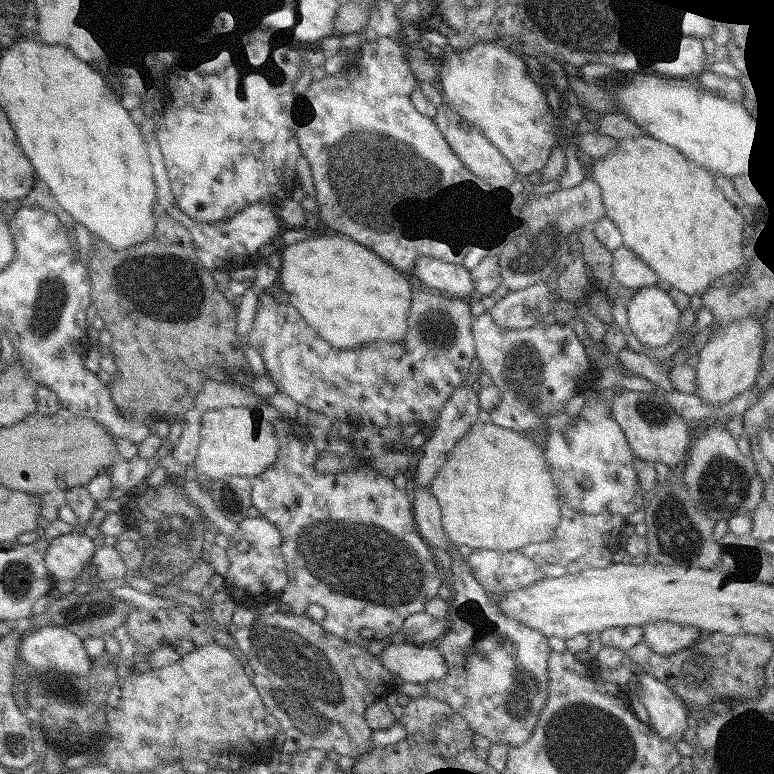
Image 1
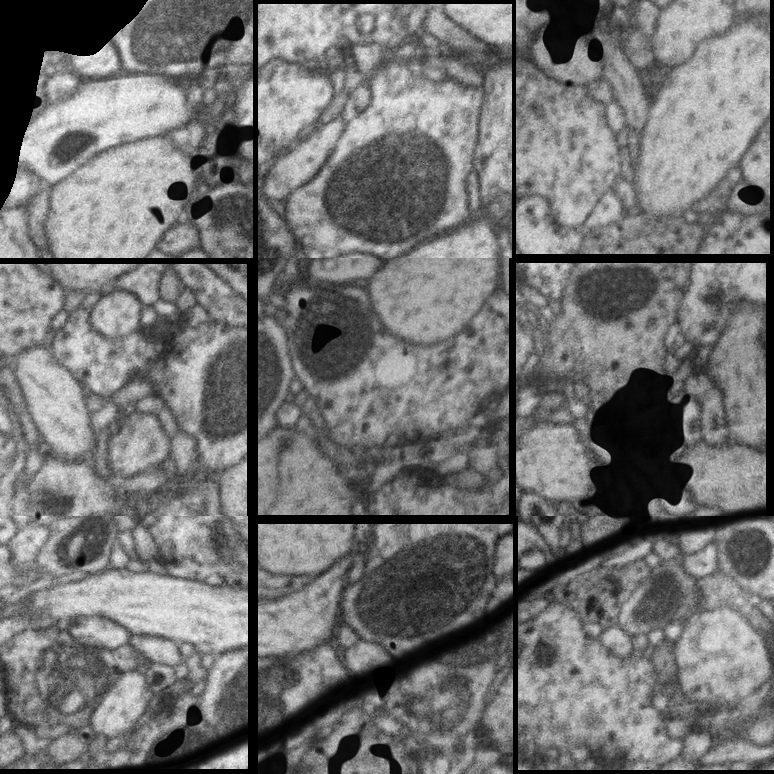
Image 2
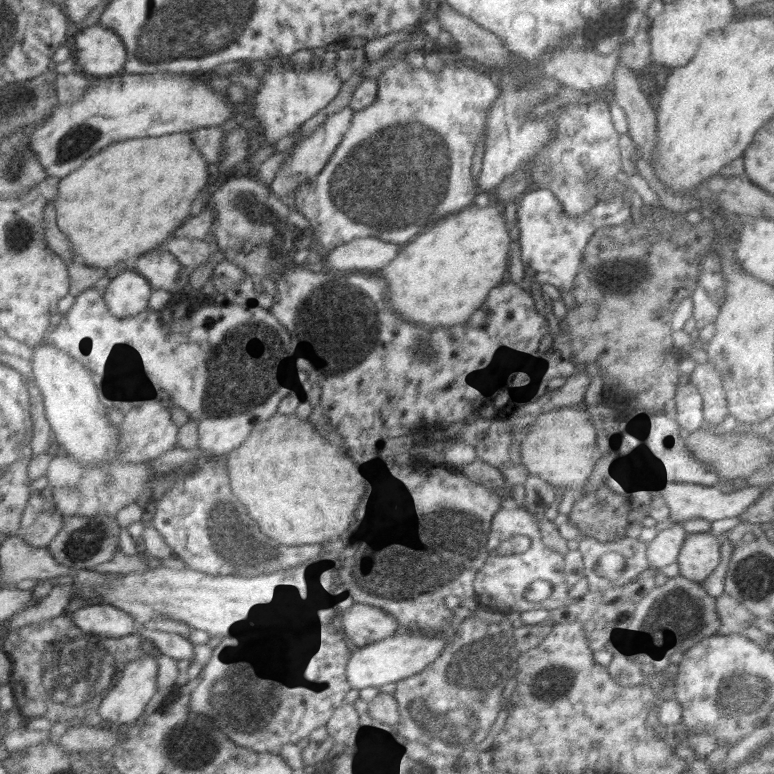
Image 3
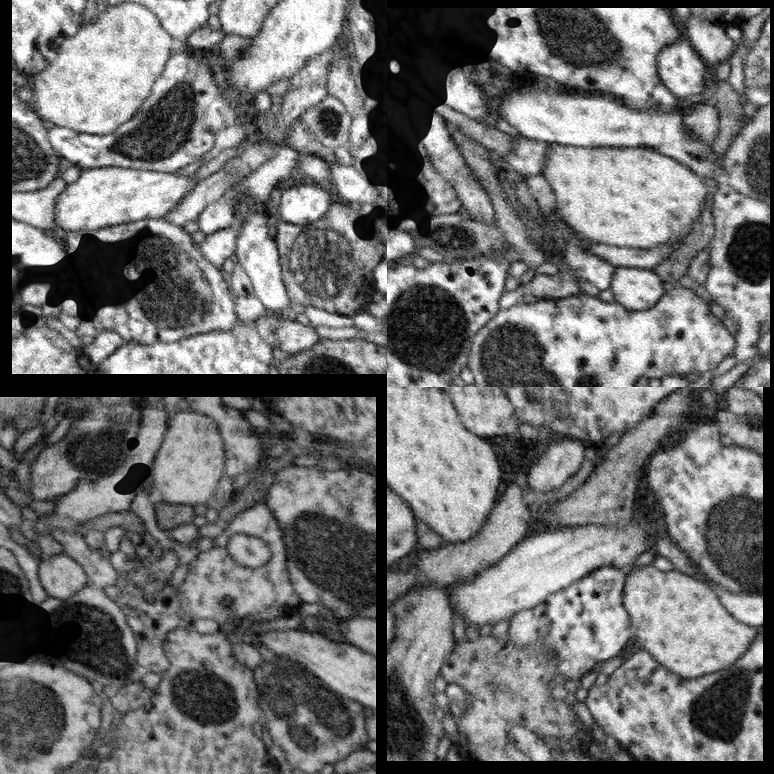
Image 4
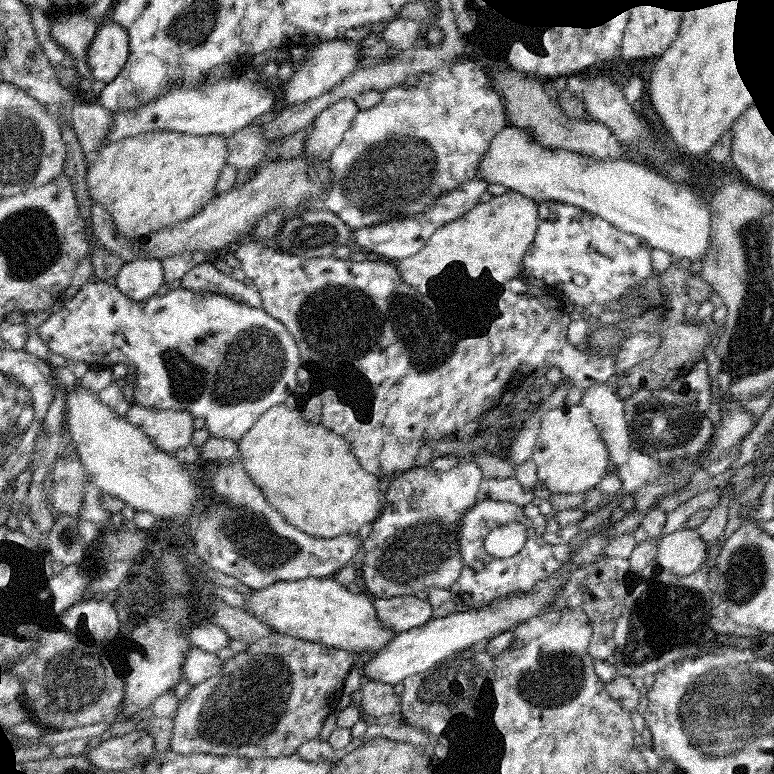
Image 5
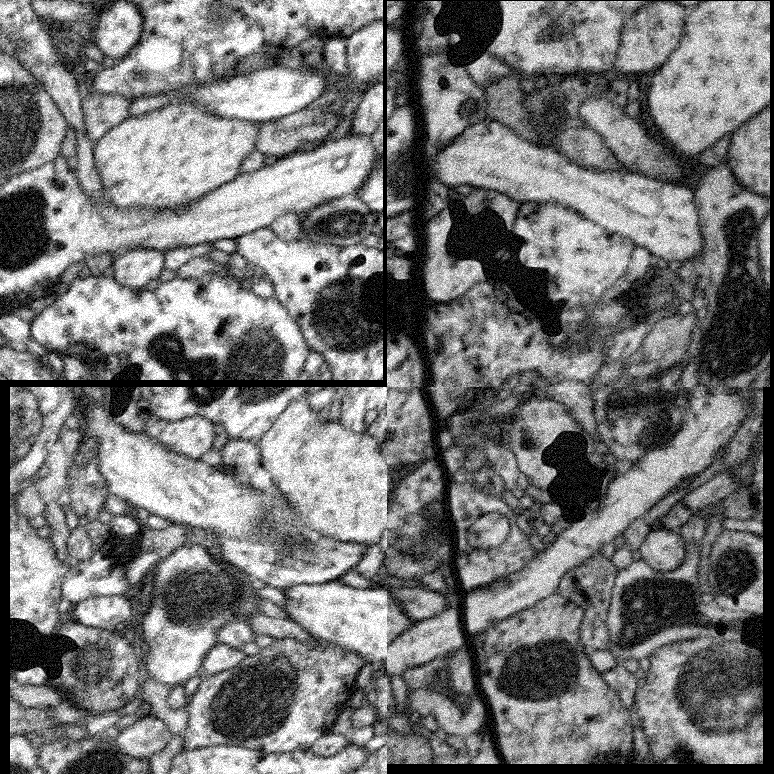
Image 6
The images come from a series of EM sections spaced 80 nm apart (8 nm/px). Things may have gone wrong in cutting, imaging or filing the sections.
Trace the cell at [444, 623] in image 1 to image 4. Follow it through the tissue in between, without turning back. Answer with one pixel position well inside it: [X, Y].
[36, 209]

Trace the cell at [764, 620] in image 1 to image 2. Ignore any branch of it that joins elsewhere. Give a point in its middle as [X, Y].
[212, 619]

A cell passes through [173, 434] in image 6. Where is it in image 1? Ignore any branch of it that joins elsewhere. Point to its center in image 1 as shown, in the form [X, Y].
[656, 433]

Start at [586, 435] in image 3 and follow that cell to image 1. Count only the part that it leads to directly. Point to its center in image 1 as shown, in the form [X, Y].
[235, 442]

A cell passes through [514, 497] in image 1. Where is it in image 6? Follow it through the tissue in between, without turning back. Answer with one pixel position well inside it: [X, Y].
[341, 485]

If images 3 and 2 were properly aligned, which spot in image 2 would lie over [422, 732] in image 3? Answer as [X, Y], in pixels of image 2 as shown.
[408, 712]

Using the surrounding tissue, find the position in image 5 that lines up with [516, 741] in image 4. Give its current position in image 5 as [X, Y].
[638, 356]

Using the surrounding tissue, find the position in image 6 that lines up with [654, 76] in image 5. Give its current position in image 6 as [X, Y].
[651, 89]

